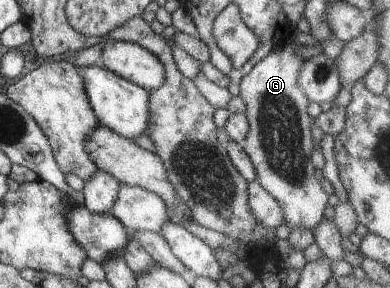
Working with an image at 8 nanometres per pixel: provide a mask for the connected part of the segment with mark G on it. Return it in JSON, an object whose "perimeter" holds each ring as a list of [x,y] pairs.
{"perimeter":[[[293,36],[279,49],[259,61],[240,83],[240,96],[245,103],[244,115],[250,124],[242,142],[256,170],[256,180],[281,205],[284,225],[293,229],[314,228],[323,220],[329,195],[315,178],[311,151],[318,145],[311,137],[313,118],[307,111],[310,100],[298,85],[298,74],[305,60],[295,54]]]}

